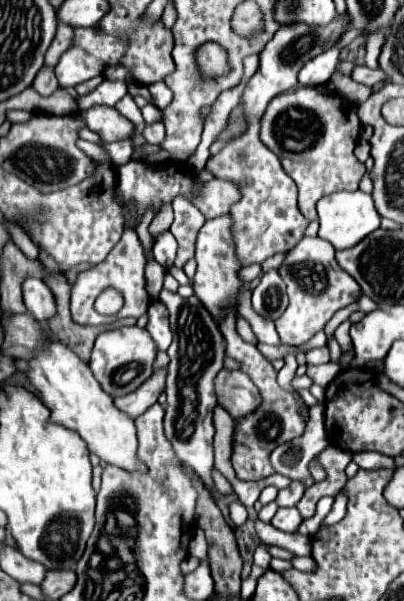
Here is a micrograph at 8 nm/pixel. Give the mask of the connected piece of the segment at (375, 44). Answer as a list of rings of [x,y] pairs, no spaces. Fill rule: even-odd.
[[[372,34],[368,38],[368,44],[366,44],[366,66],[372,68],[372,70],[378,70],[378,56],[380,56],[380,48],[382,48],[382,36],[384,34]]]

